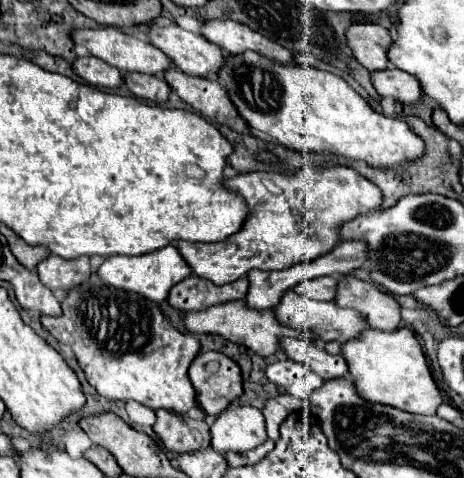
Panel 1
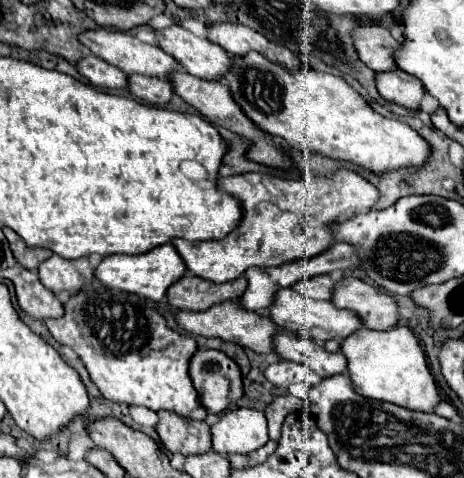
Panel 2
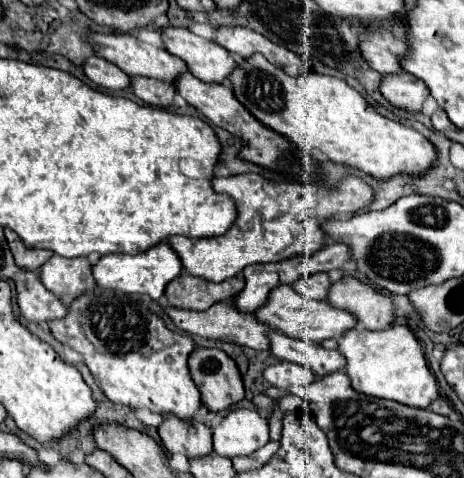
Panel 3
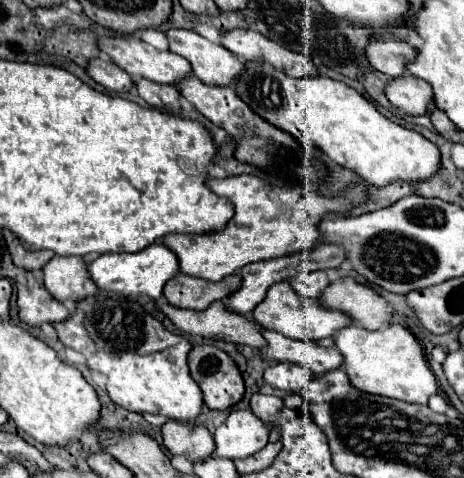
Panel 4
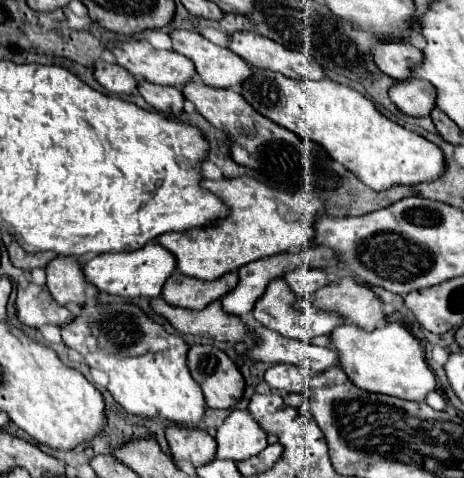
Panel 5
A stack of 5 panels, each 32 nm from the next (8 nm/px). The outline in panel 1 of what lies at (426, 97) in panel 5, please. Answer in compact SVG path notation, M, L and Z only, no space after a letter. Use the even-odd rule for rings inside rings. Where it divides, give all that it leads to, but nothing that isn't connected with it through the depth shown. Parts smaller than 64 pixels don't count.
M392 66L382 72L372 72L372 84L380 96L390 96L402 104L416 104L422 98L420 82L408 76L408 72L400 72Z

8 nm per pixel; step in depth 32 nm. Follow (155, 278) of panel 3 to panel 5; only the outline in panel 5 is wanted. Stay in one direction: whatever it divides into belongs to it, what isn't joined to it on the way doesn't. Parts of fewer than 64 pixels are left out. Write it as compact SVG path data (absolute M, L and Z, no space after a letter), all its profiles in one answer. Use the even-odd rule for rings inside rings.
M148 242L144 248L134 252L114 252L114 254L98 254L92 260L88 260L84 266L84 278L90 284L96 284L100 292L126 296L126 298L138 298L138 296L160 296L162 284L176 268L174 256L162 248L158 242Z

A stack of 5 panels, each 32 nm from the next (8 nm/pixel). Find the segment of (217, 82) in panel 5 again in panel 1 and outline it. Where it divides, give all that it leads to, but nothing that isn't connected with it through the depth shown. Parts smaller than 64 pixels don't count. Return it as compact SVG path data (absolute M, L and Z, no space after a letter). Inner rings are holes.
M170 24L166 28L150 26L148 30L152 44L160 48L166 56L174 60L174 64L192 76L216 76L220 68L224 68L222 48L204 40L204 36L182 30L178 24Z

